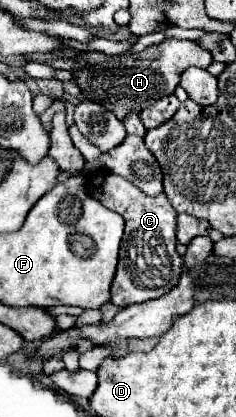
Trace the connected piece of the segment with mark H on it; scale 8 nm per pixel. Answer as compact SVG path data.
M164 38L158 44L148 46L138 54L128 56L106 56L102 52L80 52L78 62L84 62L82 68L74 68L72 76L84 98L90 102L102 104L106 110L116 114L116 118L126 118L132 112L140 112L152 106L156 100L174 94L174 88L180 82L180 76L186 68L208 68L212 64L212 54L204 50L194 40Z

